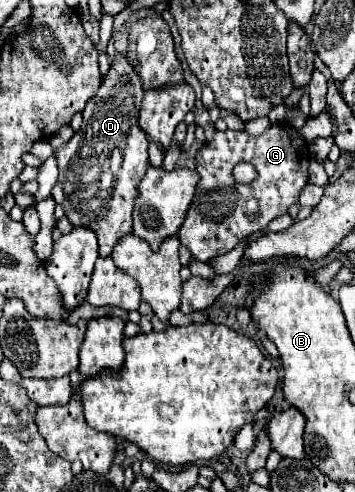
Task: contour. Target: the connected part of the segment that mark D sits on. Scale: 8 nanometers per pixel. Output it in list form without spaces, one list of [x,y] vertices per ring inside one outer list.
[[[114,53],[110,71],[102,79],[102,85],[98,87],[96,95],[84,107],[84,121],[80,131],[62,149],[56,151],[60,175],[52,189],[52,197],[56,199],[56,203],[60,203],[66,209],[66,217],[74,227],[82,225],[96,231],[100,255],[110,255],[118,239],[132,231],[132,201],[136,195],[136,185],[140,183],[148,167],[148,139],[146,133],[138,127],[138,111],[142,95],[144,95],[142,81],[138,79],[134,67],[130,67],[130,61],[126,61],[126,53]]]

